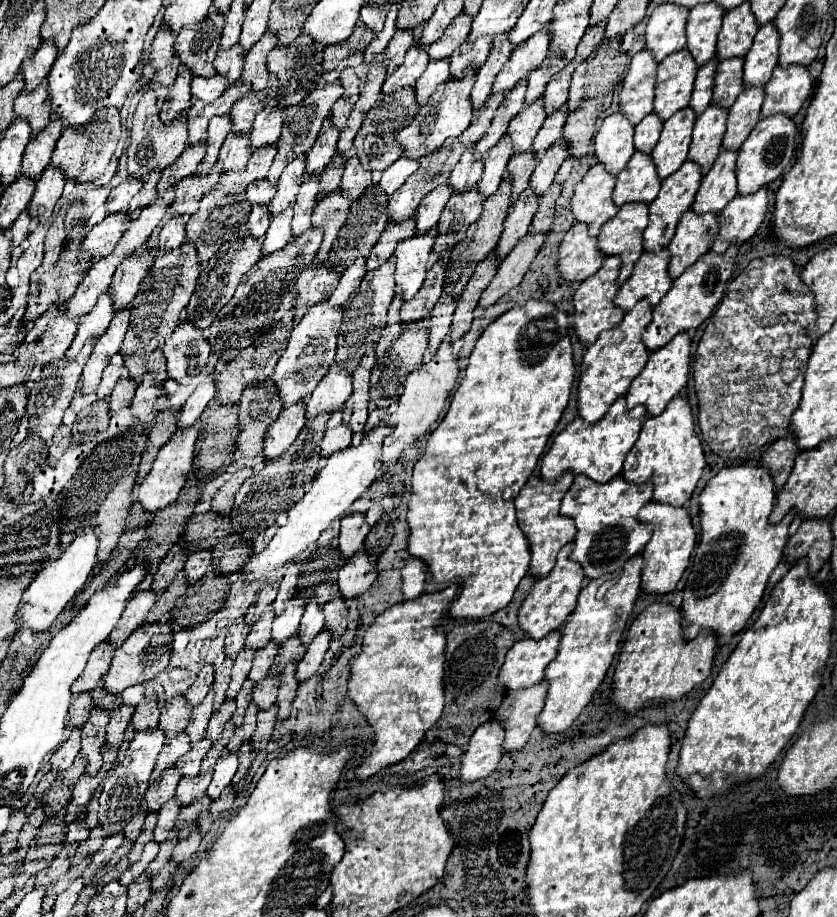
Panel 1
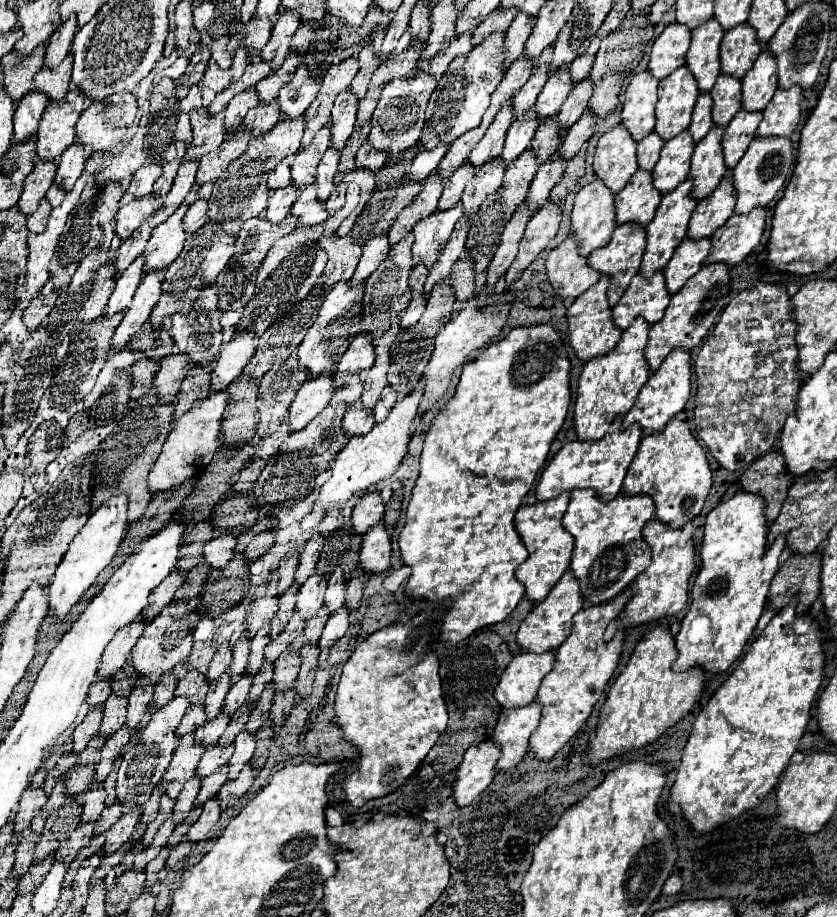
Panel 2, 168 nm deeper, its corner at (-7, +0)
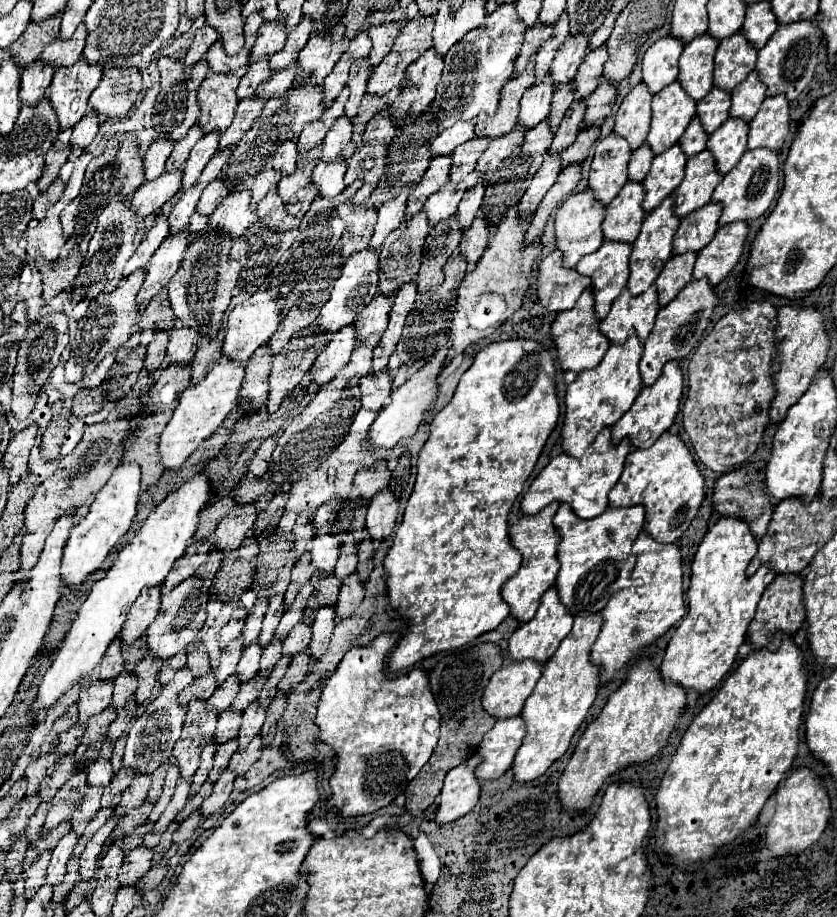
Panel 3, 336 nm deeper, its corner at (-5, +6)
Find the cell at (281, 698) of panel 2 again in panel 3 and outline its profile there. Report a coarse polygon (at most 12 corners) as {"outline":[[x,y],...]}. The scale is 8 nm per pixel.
{"outline":[[308,650],[292,658],[288,672],[278,682],[284,692],[306,676],[310,666]]}

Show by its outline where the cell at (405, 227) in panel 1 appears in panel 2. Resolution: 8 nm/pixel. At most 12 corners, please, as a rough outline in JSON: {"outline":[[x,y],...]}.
{"outline":[[430,174],[420,194],[388,230],[390,244],[436,210],[442,178]]}

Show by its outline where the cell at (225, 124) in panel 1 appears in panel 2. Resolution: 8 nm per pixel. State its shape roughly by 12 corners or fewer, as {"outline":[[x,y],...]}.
{"outline":[[254,88],[236,94],[224,110],[226,132],[236,132],[258,104]]}

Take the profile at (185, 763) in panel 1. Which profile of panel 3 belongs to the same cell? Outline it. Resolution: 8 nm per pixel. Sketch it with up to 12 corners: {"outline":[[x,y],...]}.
{"outline":[[238,674],[226,678],[208,698],[220,712],[232,704],[240,688]]}

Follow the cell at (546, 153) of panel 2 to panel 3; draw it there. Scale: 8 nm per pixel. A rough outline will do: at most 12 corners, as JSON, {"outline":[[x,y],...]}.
{"outline":[[574,84],[554,90],[548,122],[556,128],[574,102]]}

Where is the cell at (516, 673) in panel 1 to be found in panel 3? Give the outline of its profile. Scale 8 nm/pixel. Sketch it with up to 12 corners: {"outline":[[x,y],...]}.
{"outline":[[532,660],[506,662],[484,688],[494,718],[518,716],[540,678]]}

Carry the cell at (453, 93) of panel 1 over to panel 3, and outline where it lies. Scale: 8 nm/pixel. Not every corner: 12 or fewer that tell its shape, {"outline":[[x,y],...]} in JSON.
{"outline":[[502,4],[444,56],[442,128],[494,114],[528,26]]}

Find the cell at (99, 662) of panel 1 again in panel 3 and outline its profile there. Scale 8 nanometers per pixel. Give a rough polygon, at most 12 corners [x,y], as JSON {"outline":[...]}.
{"outline":[[162,584],[142,590],[120,632],[134,644],[160,610]]}

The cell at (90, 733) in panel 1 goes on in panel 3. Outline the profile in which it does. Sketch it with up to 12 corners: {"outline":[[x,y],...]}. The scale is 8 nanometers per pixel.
{"outline":[[124,670],[114,680],[116,712],[134,694],[136,678],[134,672]]}

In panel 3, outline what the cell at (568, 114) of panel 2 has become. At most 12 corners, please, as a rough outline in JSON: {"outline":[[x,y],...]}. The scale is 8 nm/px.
{"outline":[[606,46],[584,56],[576,80],[576,98],[596,90],[606,60]]}

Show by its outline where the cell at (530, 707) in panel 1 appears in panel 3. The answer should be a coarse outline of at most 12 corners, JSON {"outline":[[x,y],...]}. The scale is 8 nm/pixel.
{"outline":[[520,716],[498,720],[478,748],[480,782],[512,766],[524,732]]}

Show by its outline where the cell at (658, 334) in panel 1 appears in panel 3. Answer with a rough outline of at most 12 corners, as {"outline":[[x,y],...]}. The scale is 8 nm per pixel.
{"outline":[[690,282],[644,342],[644,386],[700,344],[716,306],[710,282]]}

